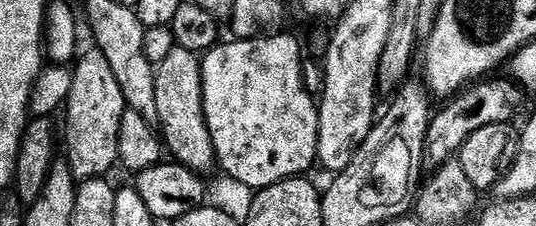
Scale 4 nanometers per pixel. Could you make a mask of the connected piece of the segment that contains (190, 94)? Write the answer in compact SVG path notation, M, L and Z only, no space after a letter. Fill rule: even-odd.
M175 45L168 57L157 64L156 81L157 126L165 150L175 160L197 173L215 170L216 160L210 130L206 124L204 101L202 100L202 64L195 52Z

